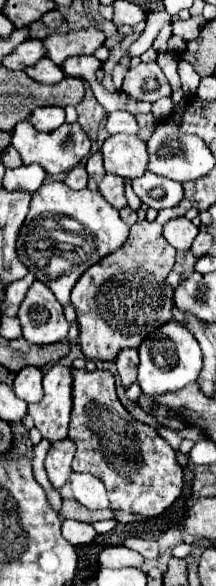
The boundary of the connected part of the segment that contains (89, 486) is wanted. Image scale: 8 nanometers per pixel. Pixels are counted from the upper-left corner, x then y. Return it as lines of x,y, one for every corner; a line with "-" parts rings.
72,473
70,483
72,483
74,499
86,509
108,509
110,507
104,483
98,477
92,477
86,473

